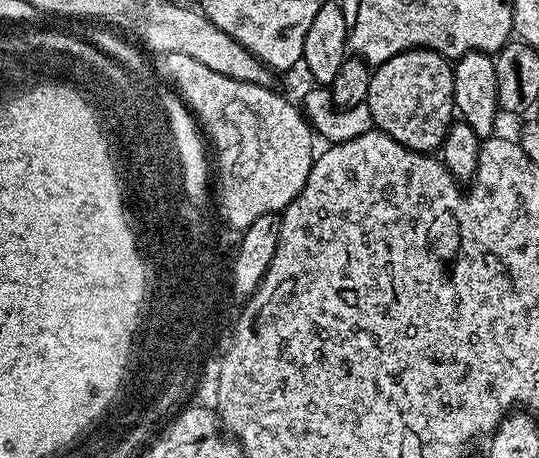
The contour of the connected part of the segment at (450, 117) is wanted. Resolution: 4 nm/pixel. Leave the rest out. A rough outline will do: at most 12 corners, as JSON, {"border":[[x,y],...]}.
{"border":[[411,48],[375,65],[373,125],[435,153],[454,122],[450,60]]}

